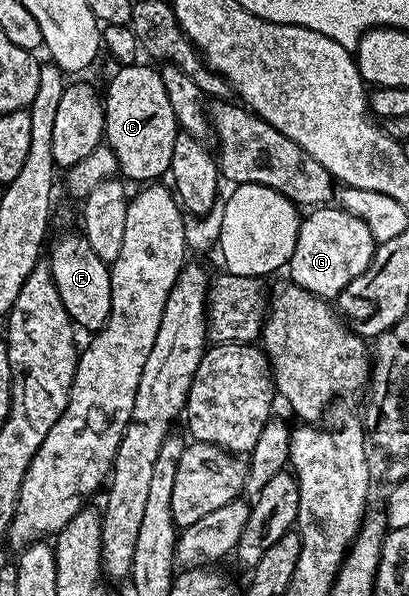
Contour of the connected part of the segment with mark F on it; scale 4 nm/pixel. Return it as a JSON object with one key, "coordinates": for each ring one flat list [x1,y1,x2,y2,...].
{"coordinates":[[76,234,59,236,54,241,53,248,51,243,47,251,47,266,55,281,55,289,59,289,63,309,67,309,70,319,78,328,86,327,89,333,96,333,105,326,111,313,110,264,96,256,95,249,87,245,84,234]]}

